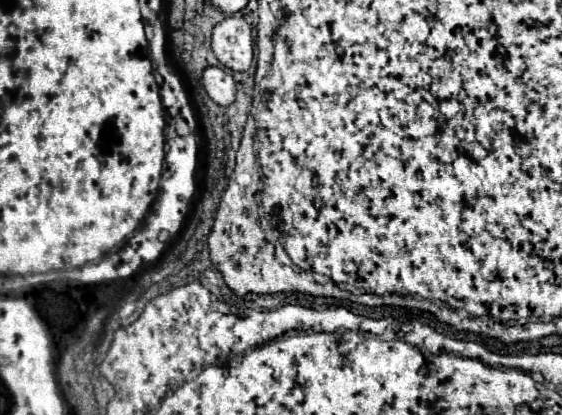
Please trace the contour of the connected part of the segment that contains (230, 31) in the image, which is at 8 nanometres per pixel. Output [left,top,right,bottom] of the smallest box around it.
[213,17,253,71]

